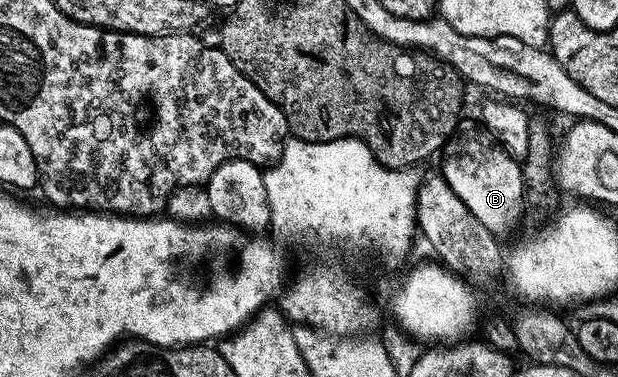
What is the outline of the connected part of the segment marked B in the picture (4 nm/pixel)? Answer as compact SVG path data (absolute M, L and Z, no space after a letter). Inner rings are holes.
M479 131L457 135L443 149L442 175L450 190L454 190L454 194L466 204L466 210L470 210L486 230L501 234L510 231L519 222L520 211L525 211L524 175L517 157L510 155L487 131Z

